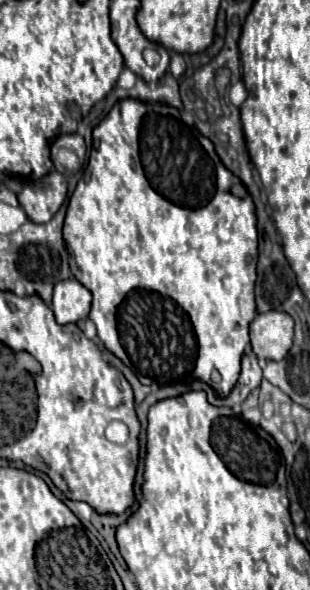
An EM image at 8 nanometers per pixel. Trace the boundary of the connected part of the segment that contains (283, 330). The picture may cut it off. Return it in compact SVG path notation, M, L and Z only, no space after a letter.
M270 310L256 314L250 322L250 342L252 350L266 360L280 360L292 348L294 320L290 314L280 310Z

